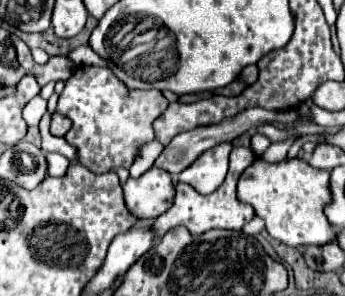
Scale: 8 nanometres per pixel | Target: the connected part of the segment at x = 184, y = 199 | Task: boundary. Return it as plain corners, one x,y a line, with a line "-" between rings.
234,148
230,152
230,170
228,176
224,180
224,184
214,190
210,196
202,196
198,194
192,186
188,184
178,184
176,186
176,196
174,196
174,204
170,210
166,210
160,218
154,220
152,230
158,238
162,238
168,230
176,228
176,226
184,226
188,228
188,232
192,236
200,236
212,228
228,228
228,230
240,230
246,222
250,222
254,218
254,210
250,204
242,204
236,200
236,182
240,178
240,174
252,164
254,152
250,148

